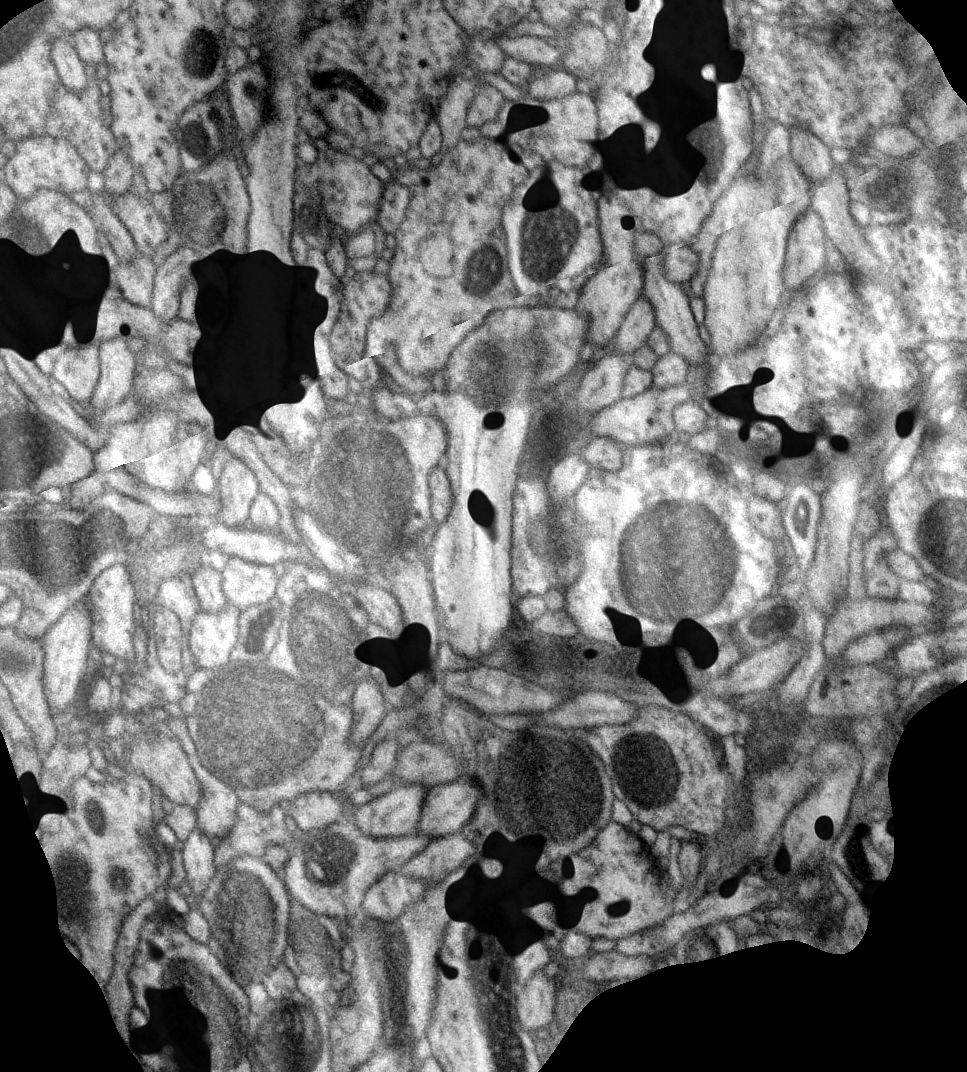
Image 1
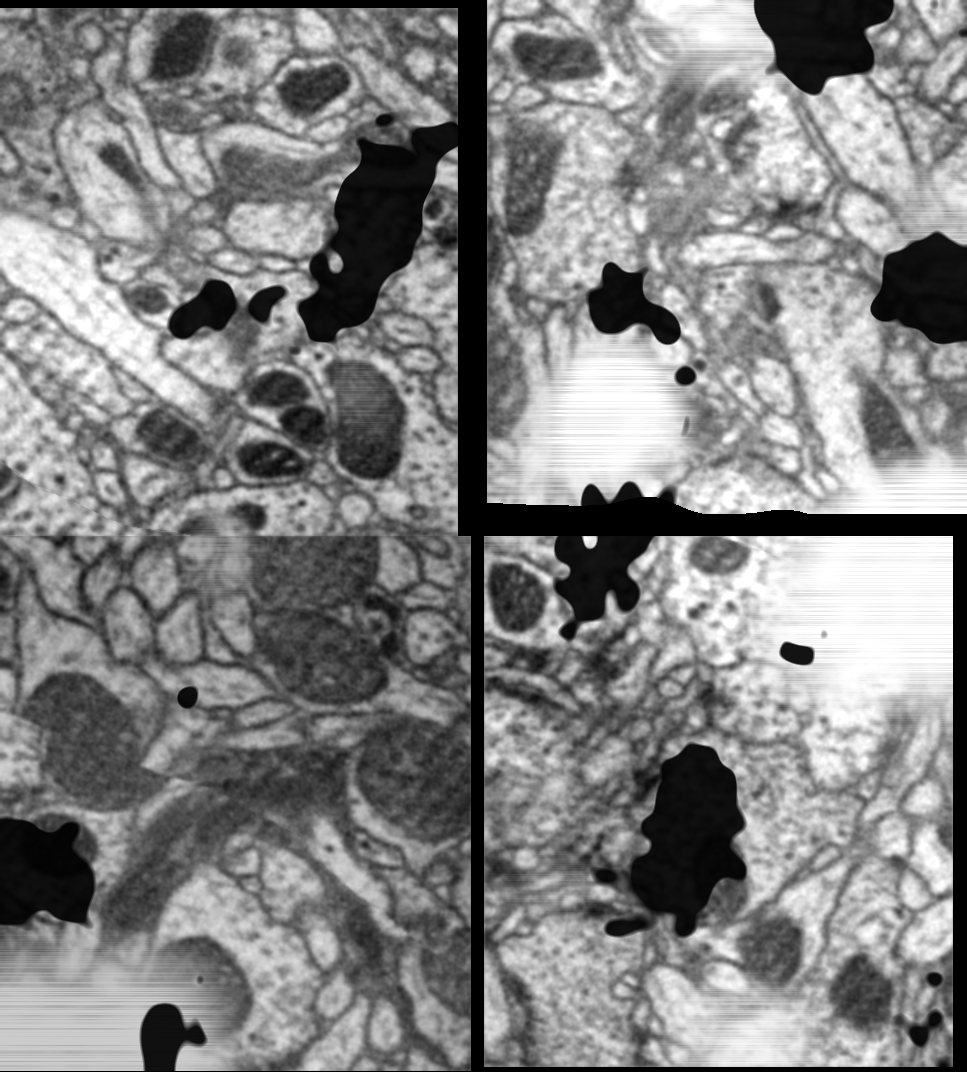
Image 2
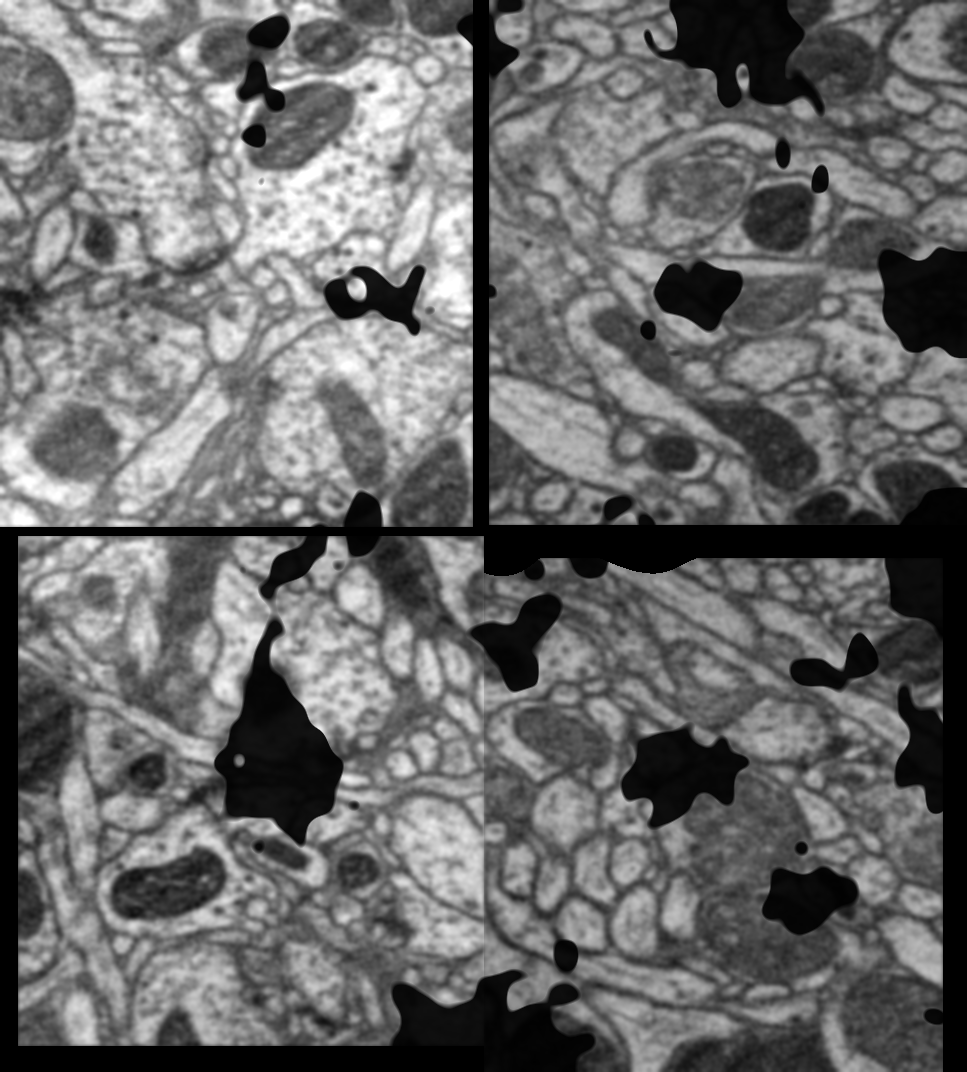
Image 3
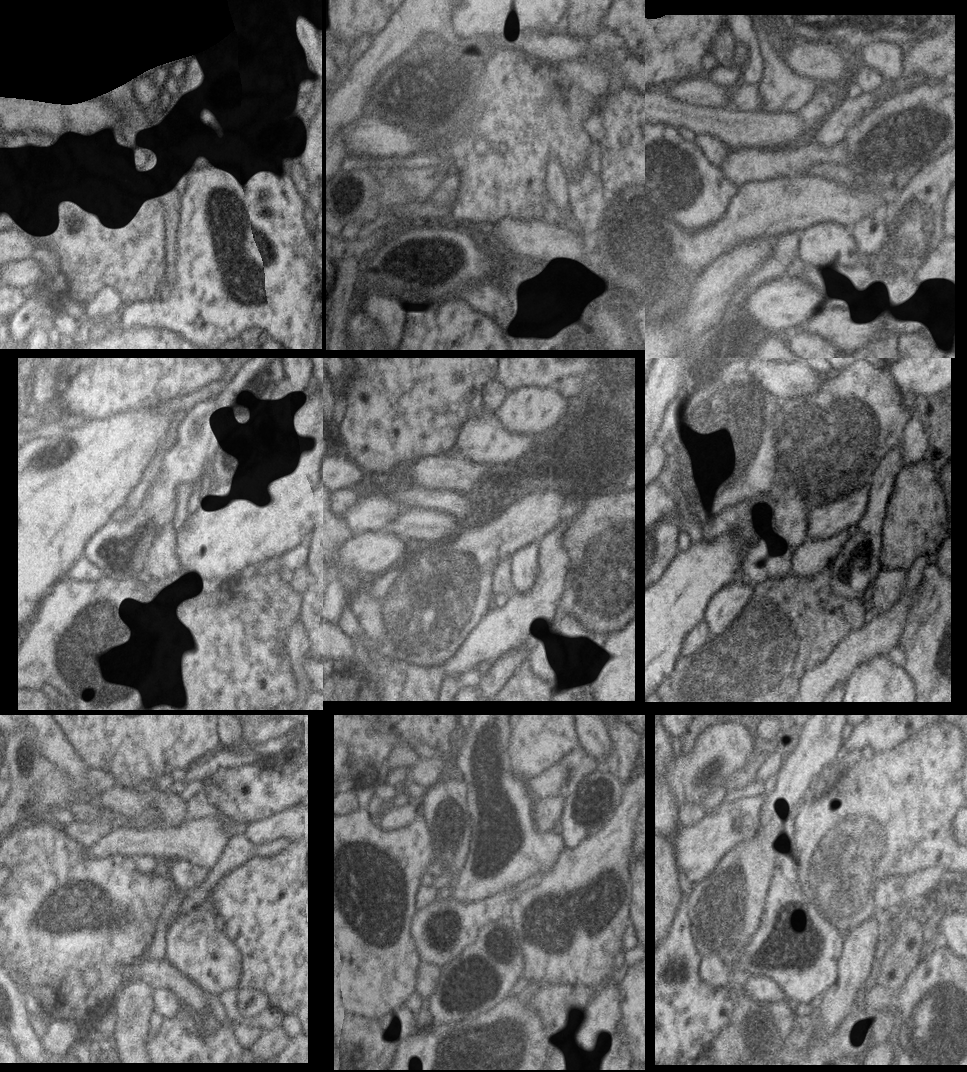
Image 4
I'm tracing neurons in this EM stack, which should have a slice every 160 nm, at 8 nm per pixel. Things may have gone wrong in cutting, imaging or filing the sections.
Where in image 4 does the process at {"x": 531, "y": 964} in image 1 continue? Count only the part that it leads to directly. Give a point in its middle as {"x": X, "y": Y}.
{"x": 783, "y": 91}

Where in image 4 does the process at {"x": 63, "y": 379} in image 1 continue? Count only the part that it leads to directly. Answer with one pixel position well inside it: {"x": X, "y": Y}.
{"x": 698, "y": 848}

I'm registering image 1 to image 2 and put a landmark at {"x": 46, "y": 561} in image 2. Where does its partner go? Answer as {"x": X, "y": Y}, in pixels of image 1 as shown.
{"x": 427, "y": 923}

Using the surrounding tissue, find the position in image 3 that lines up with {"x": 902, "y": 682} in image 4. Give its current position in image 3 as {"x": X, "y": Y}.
{"x": 505, "y": 141}

